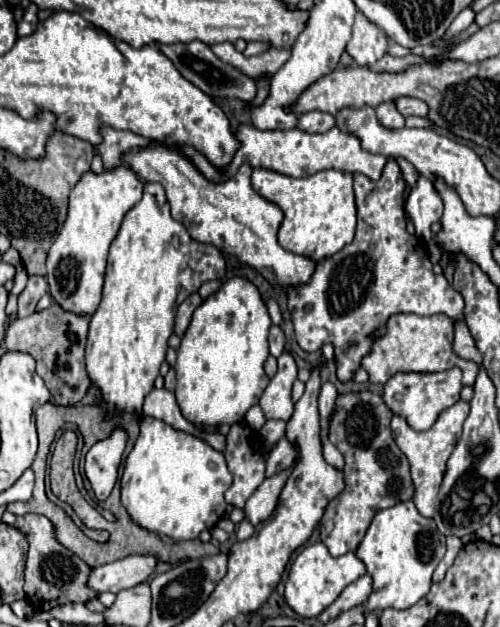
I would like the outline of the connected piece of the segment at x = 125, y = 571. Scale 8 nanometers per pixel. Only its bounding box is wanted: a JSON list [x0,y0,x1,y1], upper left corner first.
[89,555,157,595]

